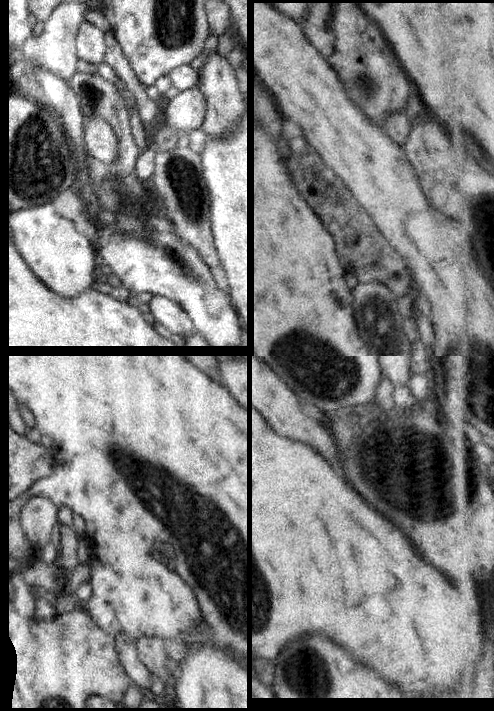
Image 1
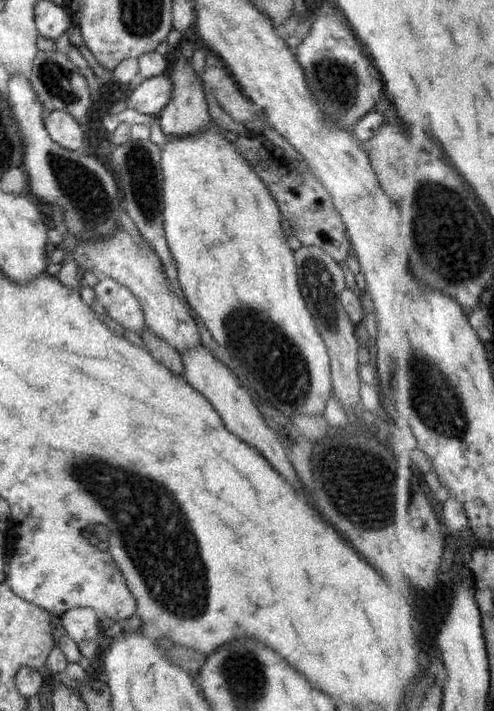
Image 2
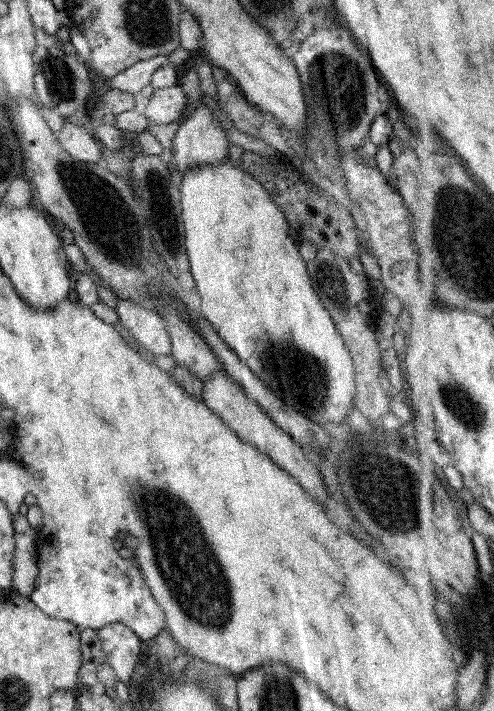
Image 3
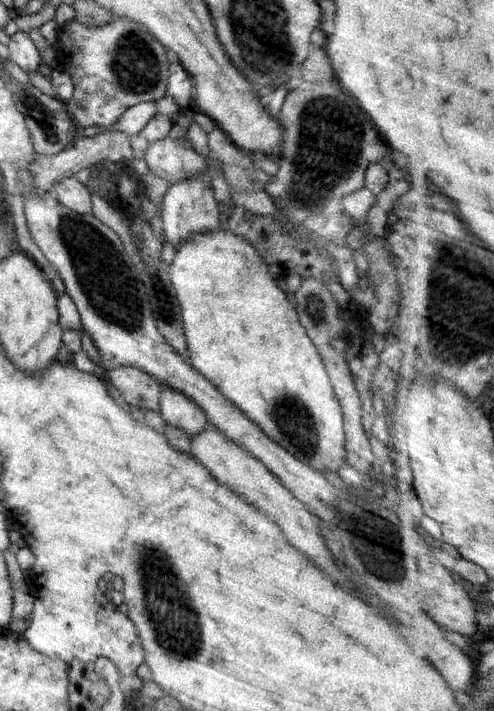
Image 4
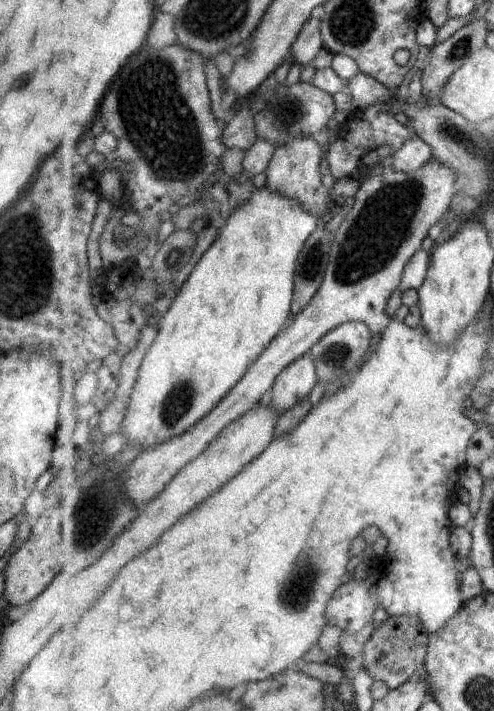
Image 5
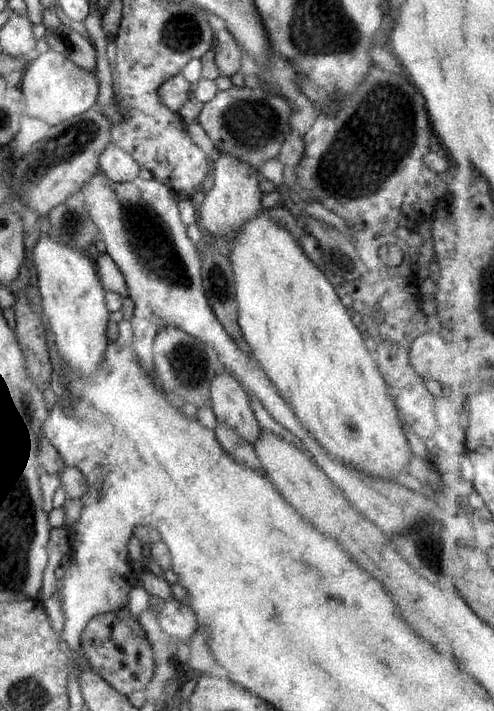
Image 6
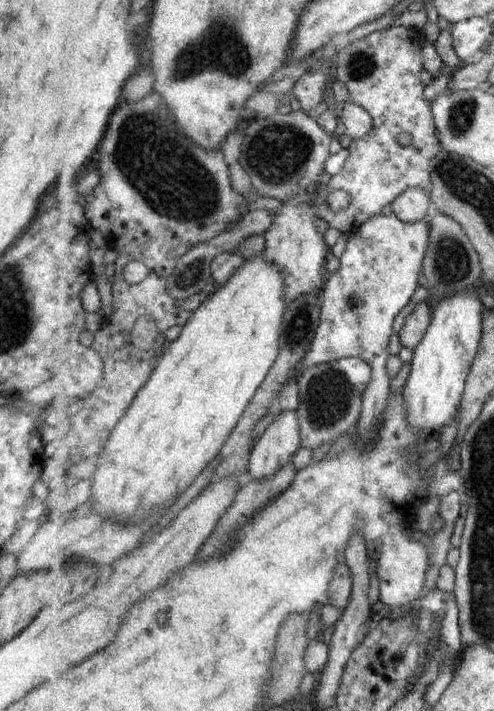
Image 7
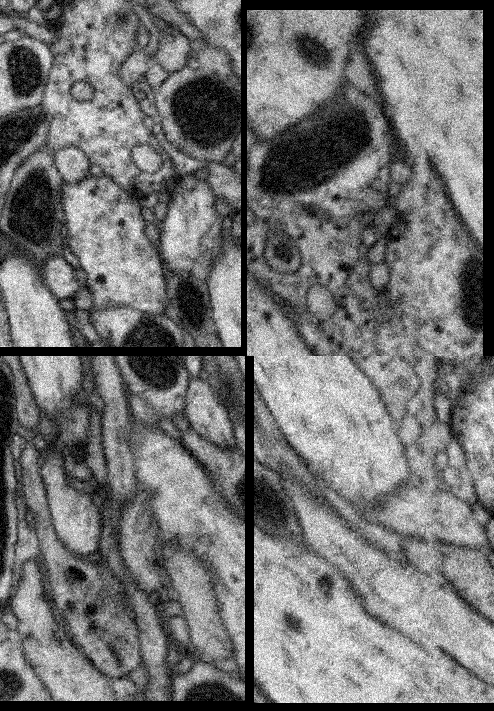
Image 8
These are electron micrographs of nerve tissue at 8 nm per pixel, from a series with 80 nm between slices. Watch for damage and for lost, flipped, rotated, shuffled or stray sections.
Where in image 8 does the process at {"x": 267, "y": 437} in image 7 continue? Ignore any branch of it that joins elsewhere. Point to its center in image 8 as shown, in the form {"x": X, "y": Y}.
{"x": 208, "y": 418}

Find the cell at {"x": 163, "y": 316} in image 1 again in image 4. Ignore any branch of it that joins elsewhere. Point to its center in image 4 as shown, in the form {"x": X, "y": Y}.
{"x": 142, "y": 391}

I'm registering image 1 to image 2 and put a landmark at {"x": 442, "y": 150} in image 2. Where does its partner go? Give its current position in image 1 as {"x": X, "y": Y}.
{"x": 487, "y": 158}

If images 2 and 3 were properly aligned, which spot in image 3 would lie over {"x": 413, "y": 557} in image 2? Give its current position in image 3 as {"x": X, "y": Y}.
{"x": 441, "y": 557}

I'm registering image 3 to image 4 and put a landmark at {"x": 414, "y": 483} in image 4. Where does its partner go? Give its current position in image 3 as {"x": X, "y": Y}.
{"x": 437, "y": 432}

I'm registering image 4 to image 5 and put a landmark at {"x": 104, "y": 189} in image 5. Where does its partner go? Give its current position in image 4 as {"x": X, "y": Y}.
{"x": 381, "y": 228}

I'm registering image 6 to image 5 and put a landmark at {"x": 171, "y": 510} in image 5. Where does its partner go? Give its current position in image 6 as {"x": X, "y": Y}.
{"x": 346, "y": 523}

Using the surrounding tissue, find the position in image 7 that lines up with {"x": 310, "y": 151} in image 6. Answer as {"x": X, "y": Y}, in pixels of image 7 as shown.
{"x": 219, "y": 173}

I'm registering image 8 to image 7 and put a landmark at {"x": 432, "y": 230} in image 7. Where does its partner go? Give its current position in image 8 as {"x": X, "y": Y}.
{"x": 49, "y": 179}

